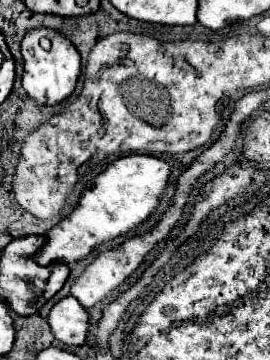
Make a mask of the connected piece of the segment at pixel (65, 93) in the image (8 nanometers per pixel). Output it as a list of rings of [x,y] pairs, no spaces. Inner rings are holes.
[[[32,29],[24,39],[22,39],[22,57],[24,57],[24,75],[22,75],[22,87],[24,91],[38,101],[38,105],[60,105],[64,99],[68,99],[72,95],[72,91],[76,89],[78,77],[80,77],[80,69],[82,69],[82,59],[80,53],[76,51],[76,47],[58,31],[54,29]],[[42,37],[48,37],[52,41],[52,49],[44,51],[38,41]]]

